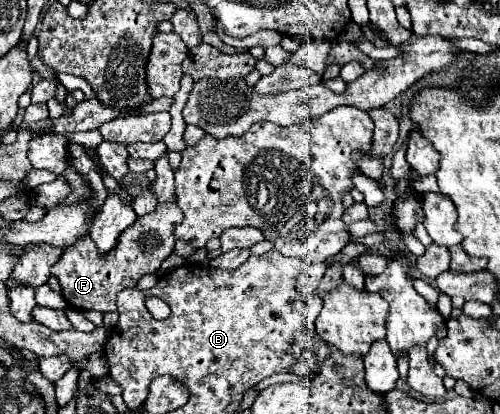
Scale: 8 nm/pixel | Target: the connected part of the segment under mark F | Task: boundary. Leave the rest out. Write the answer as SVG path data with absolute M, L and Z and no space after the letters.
M166 155L154 161L154 169L156 169L154 193L158 197L156 211L150 213L150 215L138 217L136 223L132 227L128 227L128 231L124 231L124 235L120 235L120 247L116 247L116 251L112 251L112 255L108 255L108 259L100 259L95 243L92 243L92 239L88 239L88 235L86 235L86 237L78 239L78 243L72 245L68 251L64 251L62 257L60 257L60 261L52 267L52 275L58 277L58 281L62 285L62 297L68 301L70 307L74 307L74 309L96 309L100 313L116 311L116 295L118 295L118 291L128 289L128 287L136 287L138 279L142 275L146 275L146 273L156 273L160 269L162 261L174 251L176 239L172 235L172 229L182 219L180 209L176 207L176 203L172 203L172 199L174 199L174 171L172 171Z

